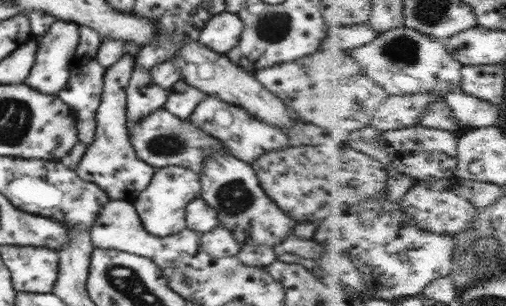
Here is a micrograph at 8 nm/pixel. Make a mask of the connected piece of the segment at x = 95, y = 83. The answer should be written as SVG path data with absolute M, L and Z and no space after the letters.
M87 25L79 26L79 43L75 48L74 64L68 79L67 86L56 93L56 96L71 108L73 116L77 120L76 130L78 139L88 148L95 138L96 115L103 95L103 86L106 68L97 61L97 50L102 42L101 35L95 29Z

